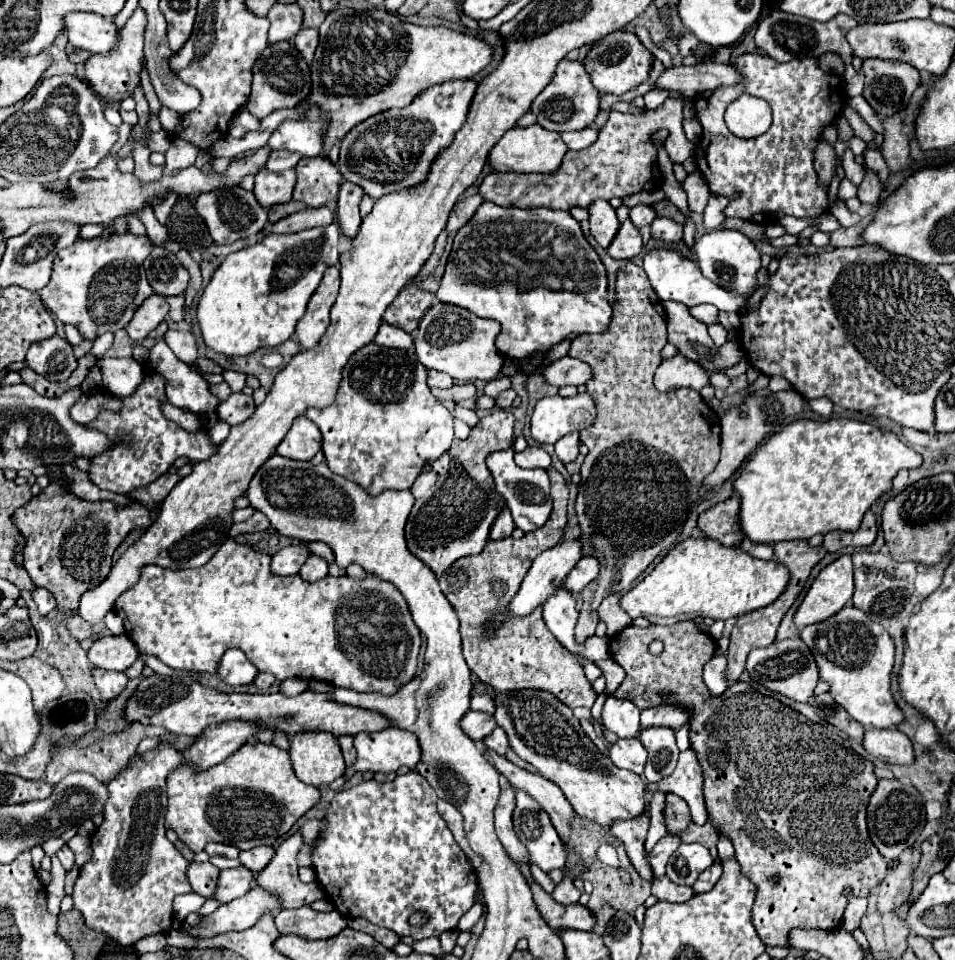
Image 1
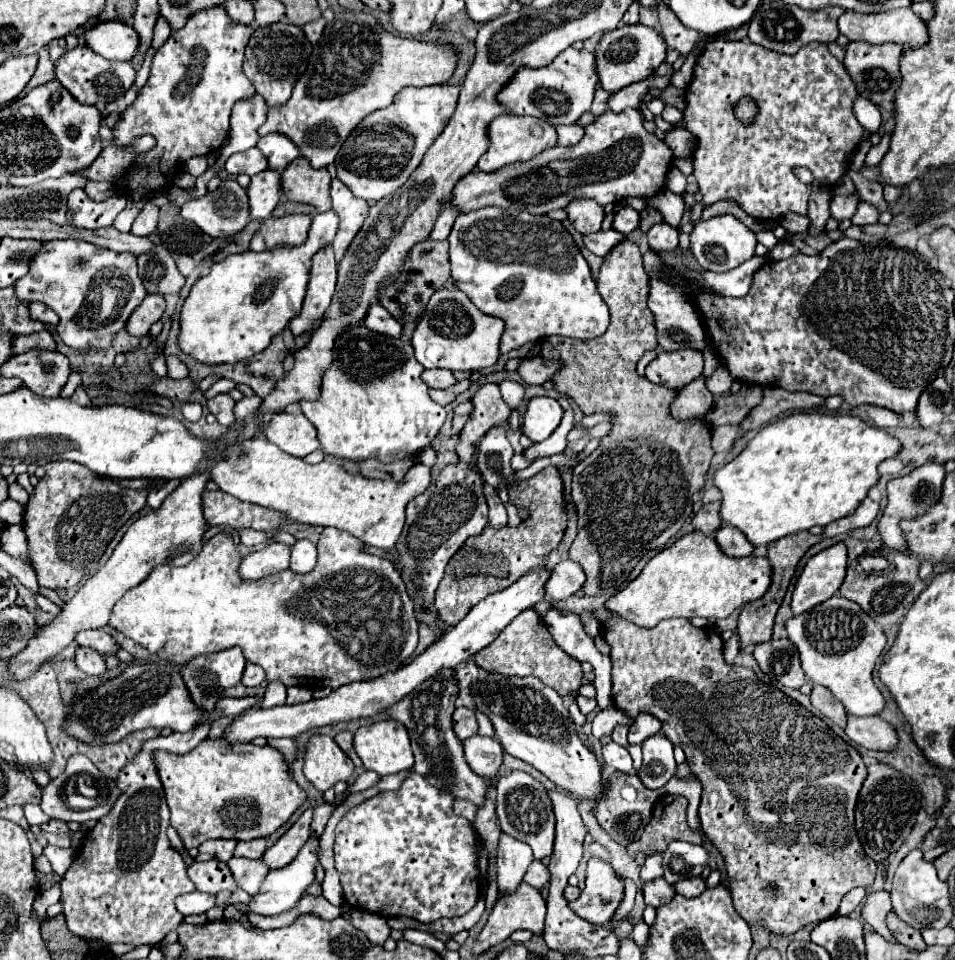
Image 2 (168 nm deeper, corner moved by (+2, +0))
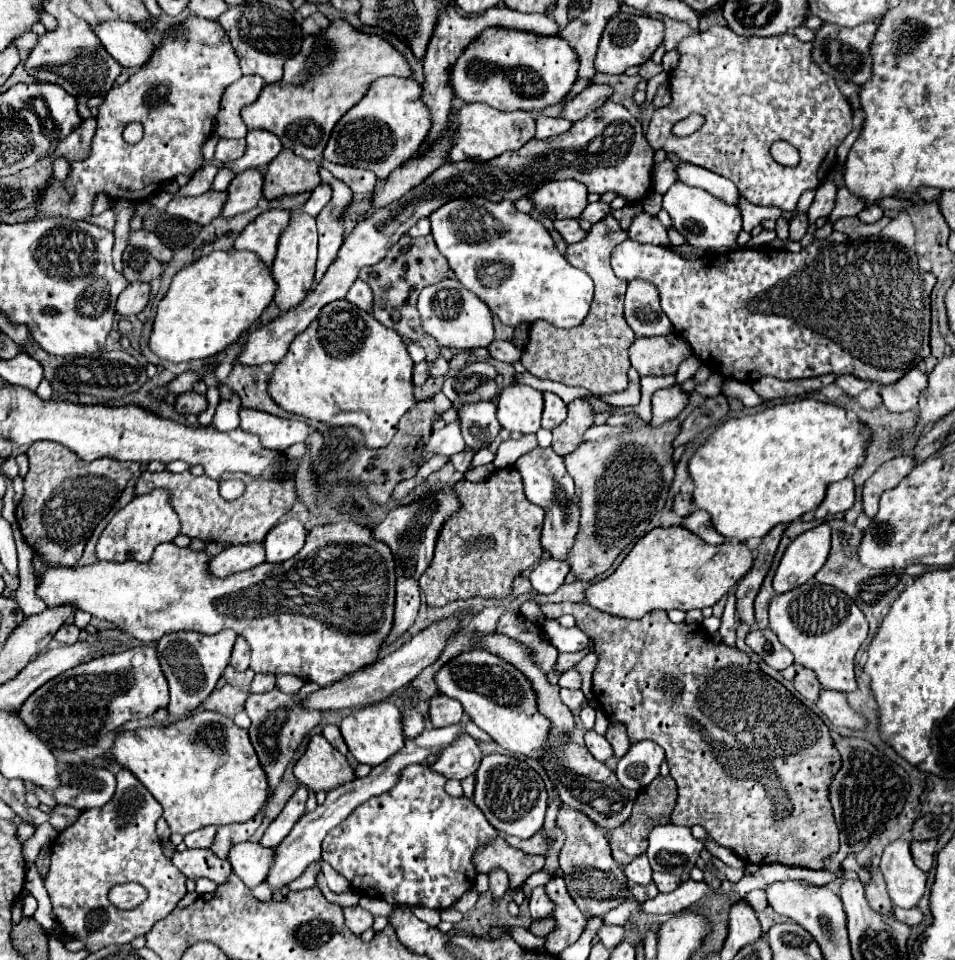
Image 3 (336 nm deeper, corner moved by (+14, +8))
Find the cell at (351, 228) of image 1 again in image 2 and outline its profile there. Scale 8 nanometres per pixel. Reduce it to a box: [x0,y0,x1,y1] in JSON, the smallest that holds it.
[332,178,368,260]

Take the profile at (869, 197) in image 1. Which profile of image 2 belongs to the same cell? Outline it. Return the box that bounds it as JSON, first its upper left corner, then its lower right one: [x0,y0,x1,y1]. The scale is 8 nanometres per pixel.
[830,194,862,220]

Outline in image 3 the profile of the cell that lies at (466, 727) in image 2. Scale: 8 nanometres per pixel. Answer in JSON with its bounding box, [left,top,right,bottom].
[428,694,464,728]

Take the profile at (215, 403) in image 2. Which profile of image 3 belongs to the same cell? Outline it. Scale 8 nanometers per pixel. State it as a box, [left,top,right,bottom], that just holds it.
[174,390,206,414]

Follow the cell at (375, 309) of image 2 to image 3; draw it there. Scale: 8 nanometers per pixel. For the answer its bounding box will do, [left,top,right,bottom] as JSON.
[346,280,372,312]

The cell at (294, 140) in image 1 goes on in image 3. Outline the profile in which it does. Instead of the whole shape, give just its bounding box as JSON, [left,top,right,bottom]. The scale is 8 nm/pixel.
[218,130,282,174]

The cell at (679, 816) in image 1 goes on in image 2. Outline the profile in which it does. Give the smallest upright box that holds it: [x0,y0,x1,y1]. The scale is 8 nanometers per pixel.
[628,796,702,856]

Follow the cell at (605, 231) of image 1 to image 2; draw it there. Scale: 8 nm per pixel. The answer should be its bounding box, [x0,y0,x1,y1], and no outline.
[566,200,604,234]

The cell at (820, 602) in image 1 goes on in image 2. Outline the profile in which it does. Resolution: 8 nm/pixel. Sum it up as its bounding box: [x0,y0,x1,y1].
[792,542,846,616]

